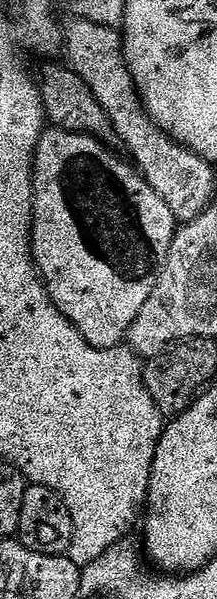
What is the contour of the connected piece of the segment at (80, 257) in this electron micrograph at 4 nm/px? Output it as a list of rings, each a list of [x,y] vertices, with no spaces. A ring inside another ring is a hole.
[[[43,129],[32,150],[32,257],[42,285],[46,287],[46,295],[50,297],[50,303],[82,333],[86,341],[91,342],[93,346],[109,348],[119,345],[127,337],[130,326],[138,315],[139,307],[137,301],[133,302],[130,299],[130,293],[141,278],[151,277],[156,260],[165,258],[166,249],[170,247],[170,239],[174,237],[176,214],[168,204],[164,204],[161,196],[146,183],[146,179],[129,161],[126,163],[113,158],[102,146],[105,145],[99,139],[92,138],[88,134],[79,134],[77,130]]]

